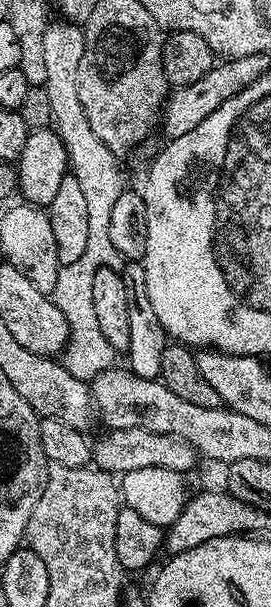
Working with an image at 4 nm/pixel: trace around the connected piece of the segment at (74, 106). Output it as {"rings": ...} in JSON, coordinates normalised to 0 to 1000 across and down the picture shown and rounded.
{"rings":[[[247,33],[218,35],[181,35],[155,59],[155,92],[144,97],[162,107],[155,138],[185,158],[192,208],[210,224],[236,232],[258,292],[288,297],[292,306],[303,308],[303,323],[317,329],[317,382],[332,389],[317,395],[317,415],[303,415],[295,427],[273,428],[273,435],[221,440],[214,461],[199,468],[185,489],[203,498],[214,514],[229,514],[229,521],[244,521],[244,534],[251,535],[251,567],[229,578],[232,603],[273,619],[336,626],[362,621],[376,611],[417,608],[424,596],[413,595],[435,590],[435,578],[413,572],[406,560],[391,560],[391,554],[376,554],[376,540],[362,540],[362,519],[347,516],[343,463],[347,448],[362,448],[362,442],[432,430],[435,420],[421,402],[406,402],[406,354],[435,323],[450,323],[450,316],[465,311],[465,300],[443,288],[443,273],[428,269],[439,267],[432,255],[413,254],[406,244],[391,244],[391,237],[376,237],[376,231],[362,231],[347,211],[332,211],[332,198],[317,198],[317,183],[303,180],[303,165],[288,165],[288,105],[303,105],[303,86],[317,79],[306,41]]]}

